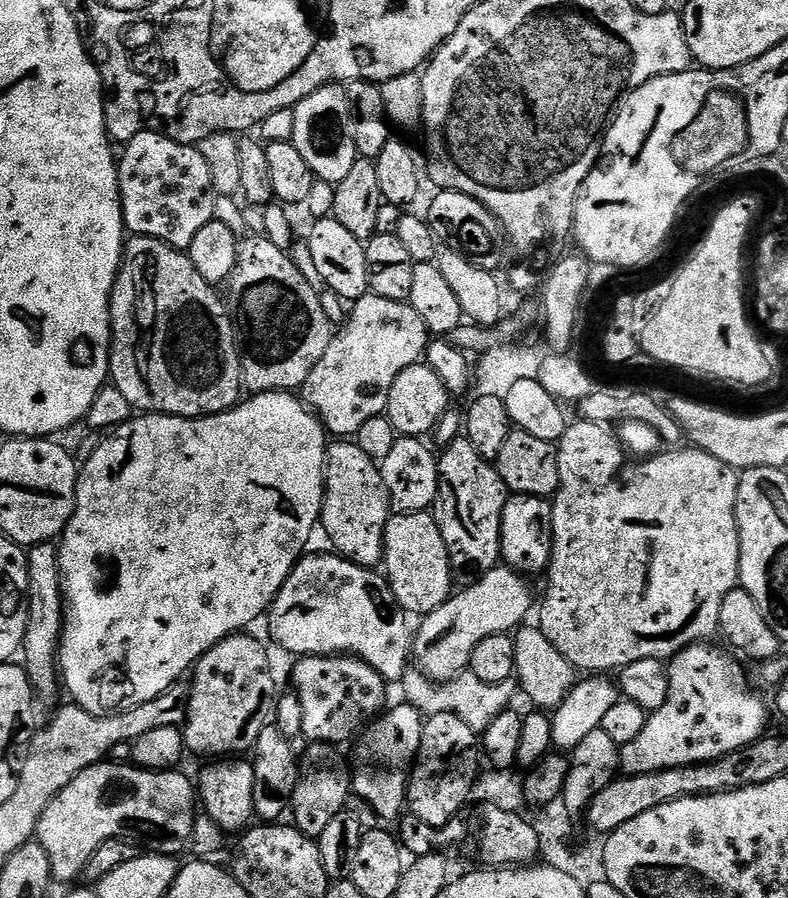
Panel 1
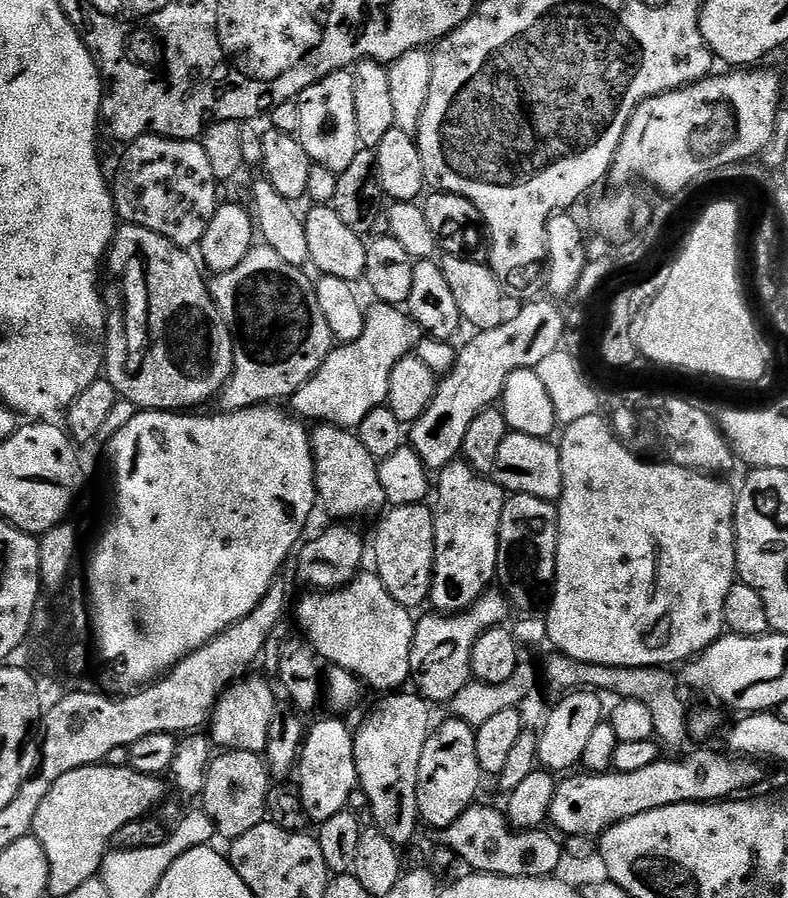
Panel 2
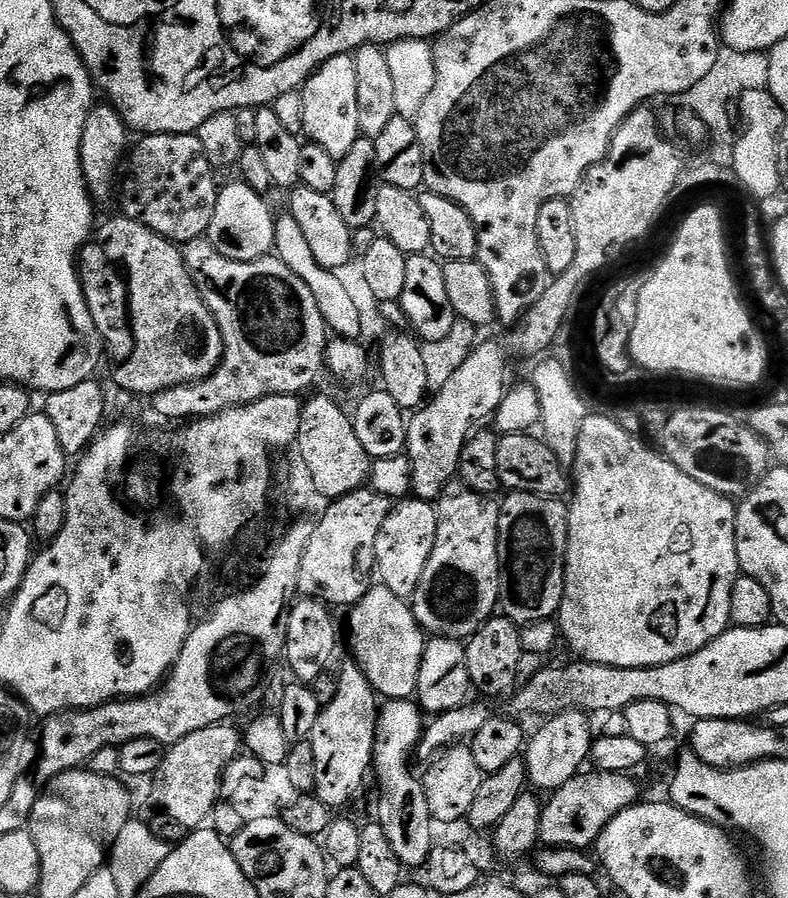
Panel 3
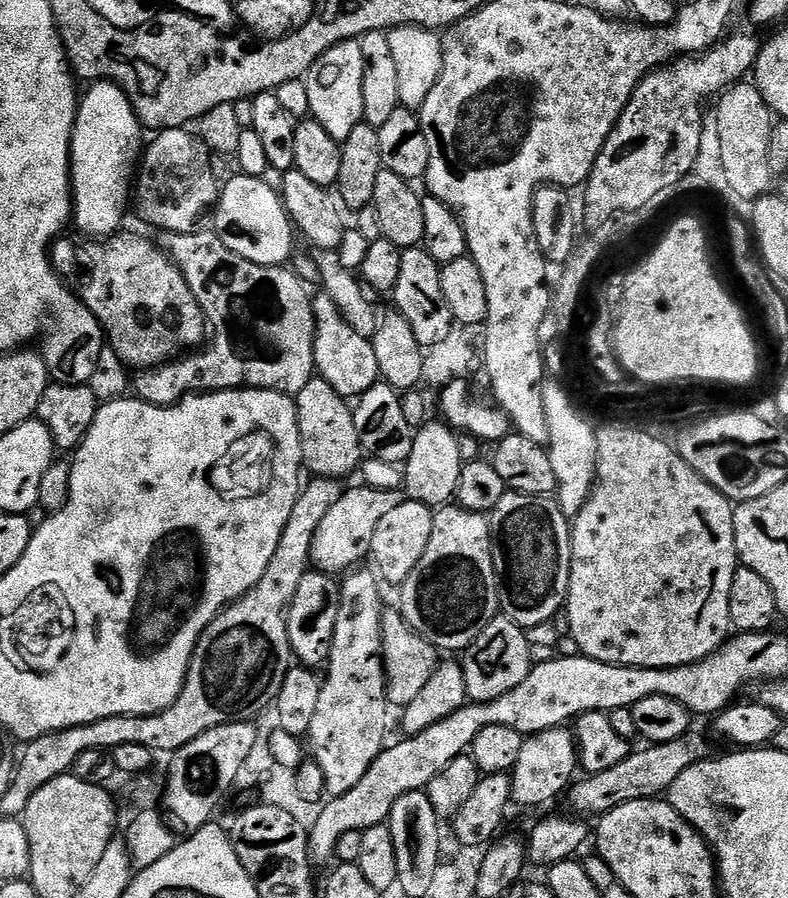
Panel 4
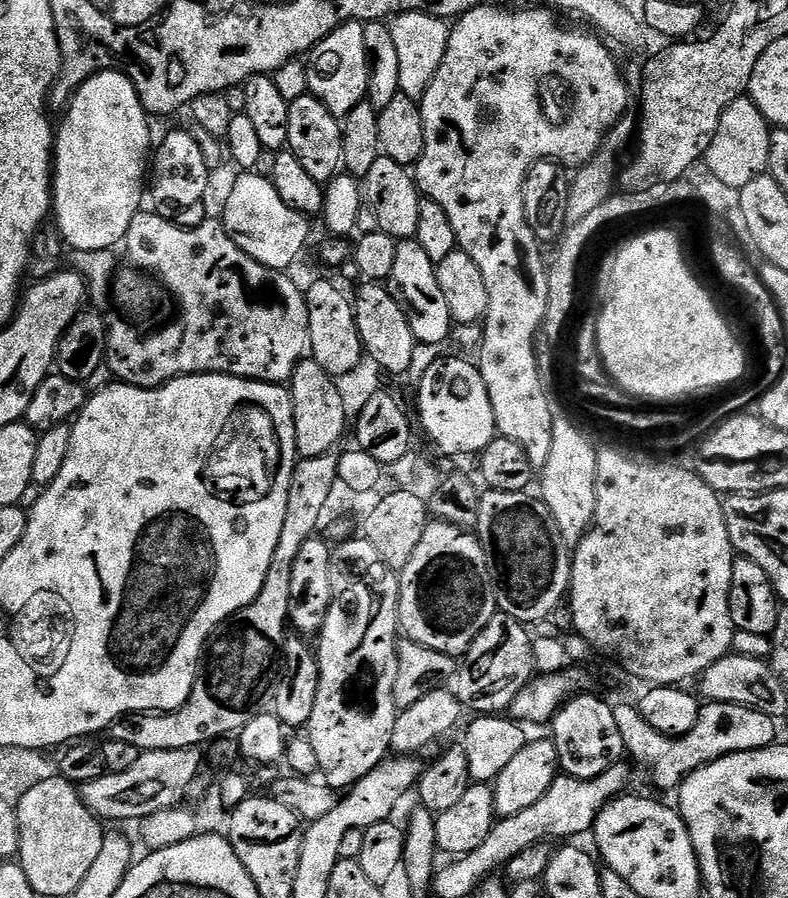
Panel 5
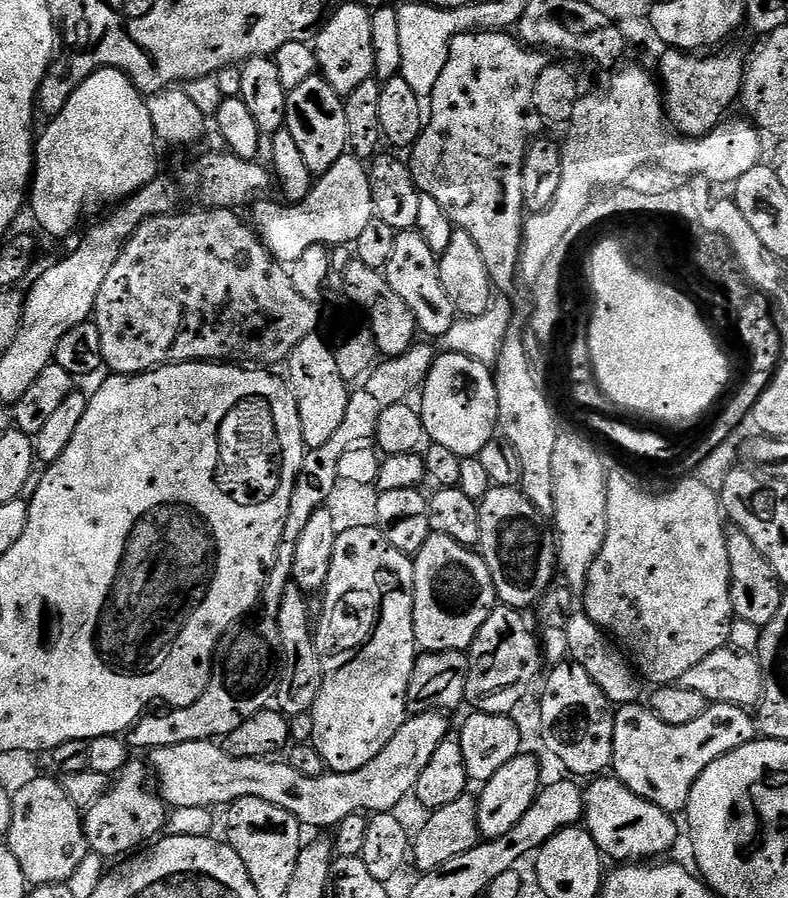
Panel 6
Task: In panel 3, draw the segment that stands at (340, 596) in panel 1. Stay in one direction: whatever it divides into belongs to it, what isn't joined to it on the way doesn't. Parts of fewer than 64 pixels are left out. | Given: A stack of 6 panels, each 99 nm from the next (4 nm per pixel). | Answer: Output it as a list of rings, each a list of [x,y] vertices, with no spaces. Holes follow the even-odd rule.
[[[372,586],[347,614],[351,659],[364,671],[373,692],[385,701],[412,700],[418,686],[426,633],[414,618],[411,603],[383,586]]]

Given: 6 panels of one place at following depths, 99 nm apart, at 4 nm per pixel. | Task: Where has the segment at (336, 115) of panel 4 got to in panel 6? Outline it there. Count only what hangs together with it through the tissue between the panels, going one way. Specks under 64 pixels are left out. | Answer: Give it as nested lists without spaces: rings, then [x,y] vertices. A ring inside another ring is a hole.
[[[363,3],[360,4],[344,4],[340,9],[337,7],[315,33],[314,47],[319,75],[324,76],[326,82],[330,82],[330,86],[334,86],[338,95],[343,97],[348,96],[350,90],[355,90],[361,82],[374,76],[374,41],[370,34],[372,13]]]

